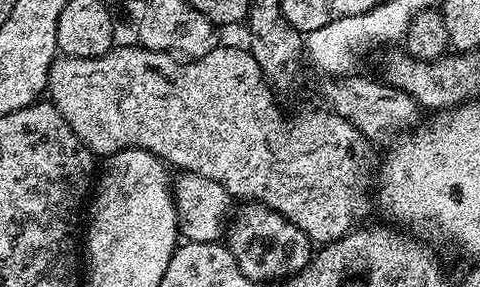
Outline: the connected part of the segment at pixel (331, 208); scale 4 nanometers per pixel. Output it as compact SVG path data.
M138 43L121 45L112 47L108 53L100 57L56 56L47 75L46 92L49 94L51 104L57 107L57 111L61 111L65 123L69 123L69 127L73 127L77 139L81 139L83 146L96 158L112 157L114 153L122 149L148 149L154 157L158 157L168 166L176 165L176 170L184 173L196 173L204 176L205 179L213 180L214 183L219 183L230 193L232 198L244 197L245 200L249 201L248 203L265 205L273 211L279 212L289 223L300 228L316 246L328 245L329 242L341 239L345 234L352 232L362 222L359 220L370 209L373 209L372 194L371 197L367 194L371 185L373 189L373 170L377 165L377 157L375 161L375 153L371 150L374 149L372 142L368 141L367 136L361 131L357 131L357 127L353 127L353 123L349 123L341 115L332 113L326 107L307 109L304 113L295 113L292 115L291 121L289 118L283 117L278 103L275 102L276 90L271 82L263 76L263 68L257 63L257 59L253 59L253 55L246 48L234 49L233 46L227 45L224 49L222 46L209 51L209 55L183 60L176 59L169 53L144 49Z

